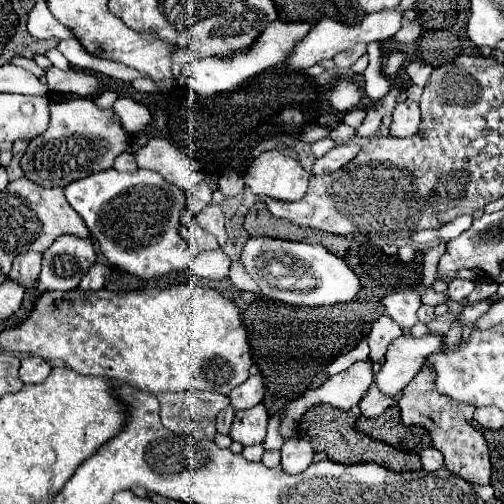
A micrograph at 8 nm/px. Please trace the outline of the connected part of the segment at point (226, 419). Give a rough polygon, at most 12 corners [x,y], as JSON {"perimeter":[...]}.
{"perimeter":[[232,406],[220,410],[216,428],[220,434],[228,434],[234,410]]}

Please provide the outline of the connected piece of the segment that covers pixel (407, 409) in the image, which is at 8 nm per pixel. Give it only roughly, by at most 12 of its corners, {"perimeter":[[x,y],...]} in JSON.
{"perimeter":[[420,370],[400,392],[404,426],[426,428],[450,472],[488,484],[476,408]]}

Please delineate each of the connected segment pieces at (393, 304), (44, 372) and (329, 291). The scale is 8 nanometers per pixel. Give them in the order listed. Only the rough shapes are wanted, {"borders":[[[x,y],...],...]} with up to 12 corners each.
{"borders":[[[416,290],[382,298],[386,314],[412,328],[422,306]],[[38,356],[22,358],[24,384],[40,384],[50,374],[50,364]],[[252,236],[240,262],[268,300],[350,302],[358,276],[324,246]]]}

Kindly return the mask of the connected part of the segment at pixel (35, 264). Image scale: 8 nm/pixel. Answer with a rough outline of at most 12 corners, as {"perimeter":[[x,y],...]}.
{"perimeter":[[42,254],[14,258],[10,278],[30,284],[40,274]]}

